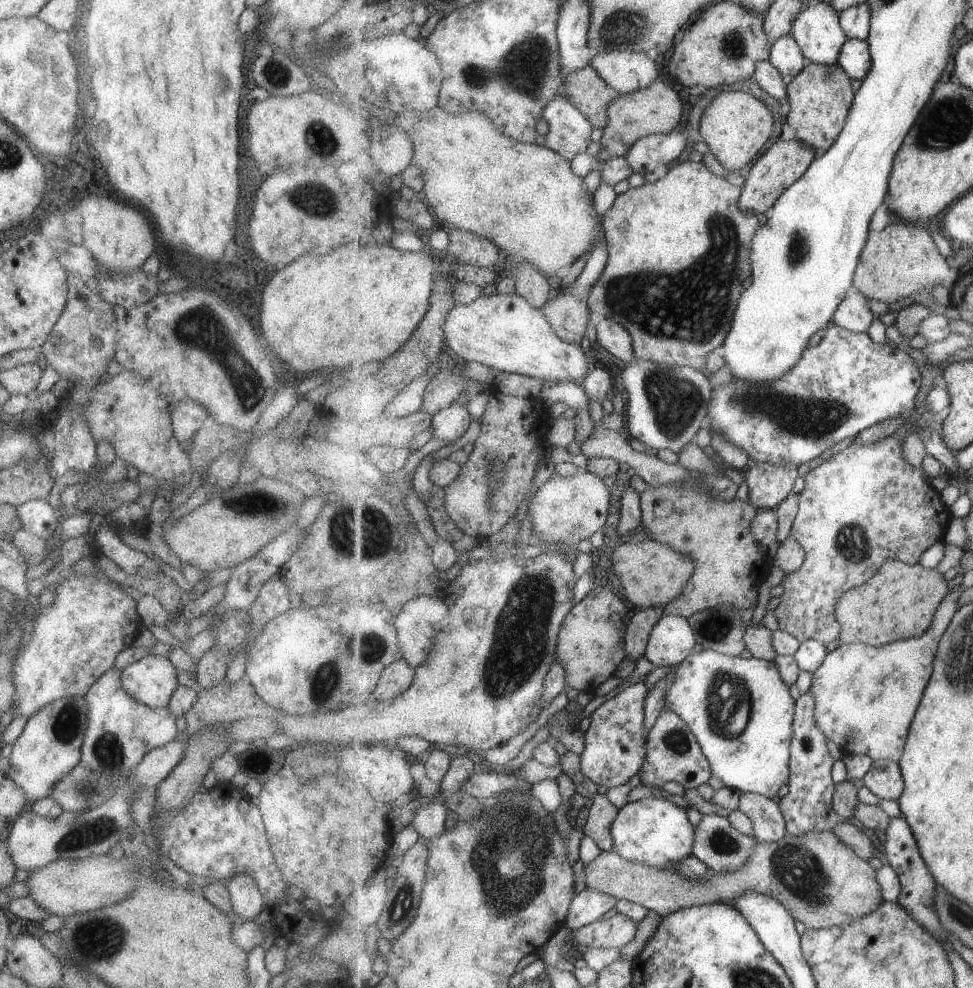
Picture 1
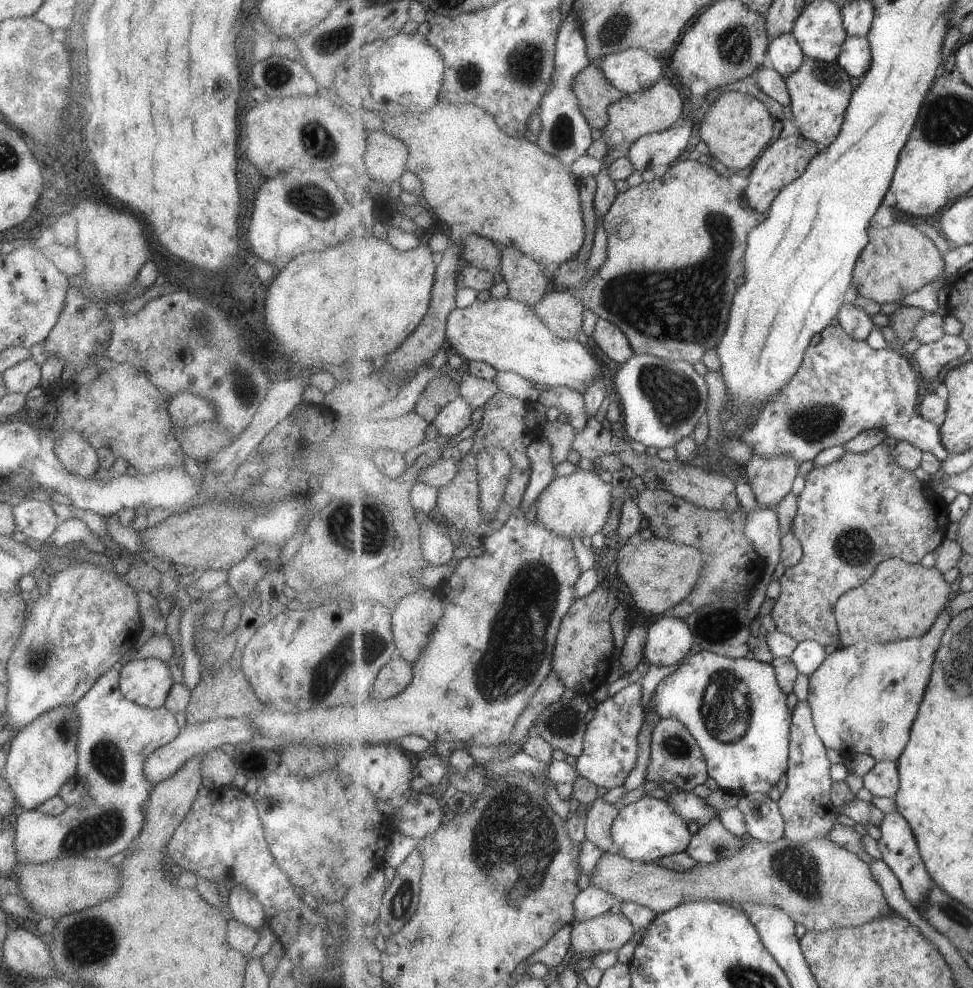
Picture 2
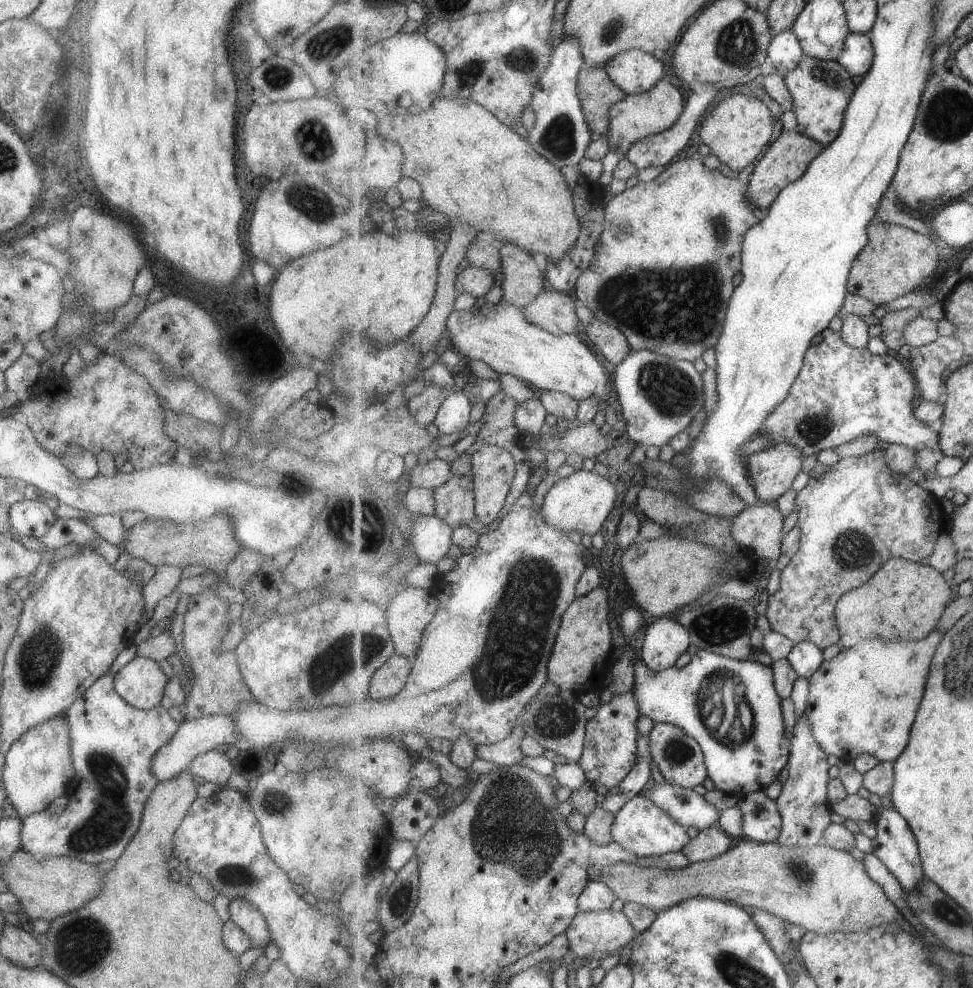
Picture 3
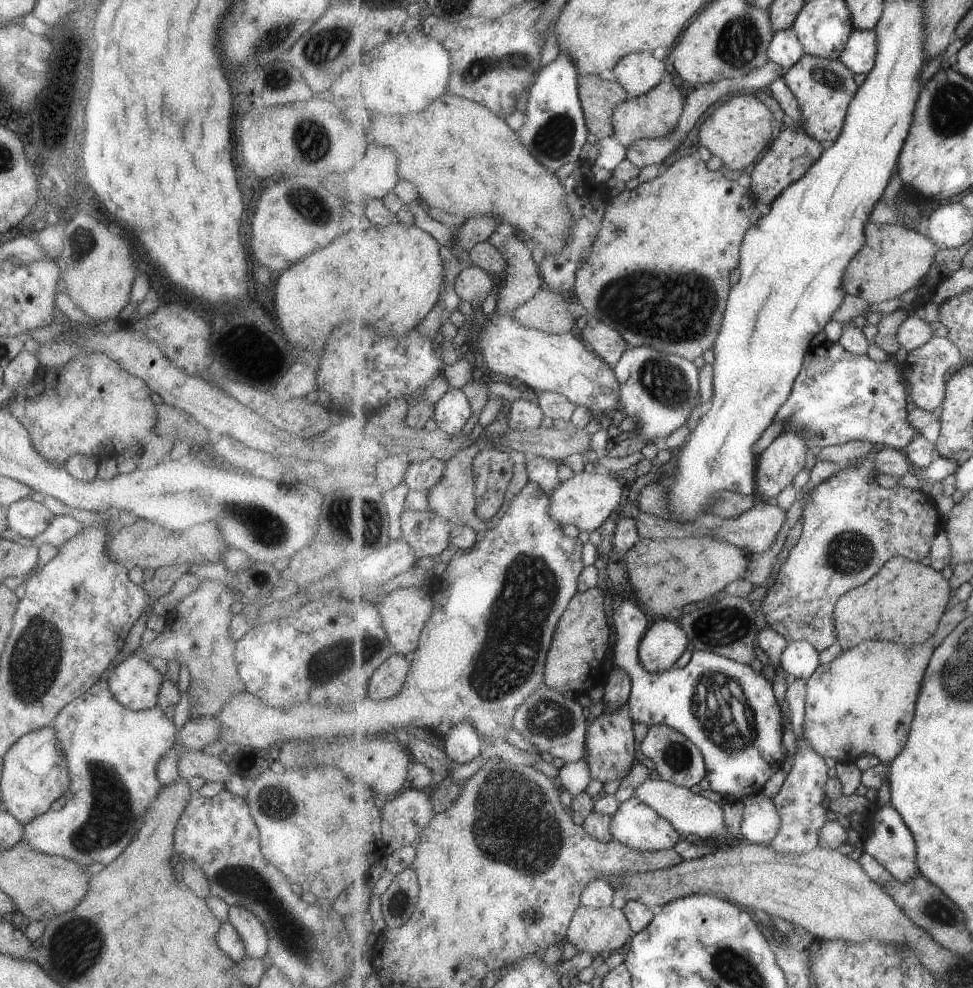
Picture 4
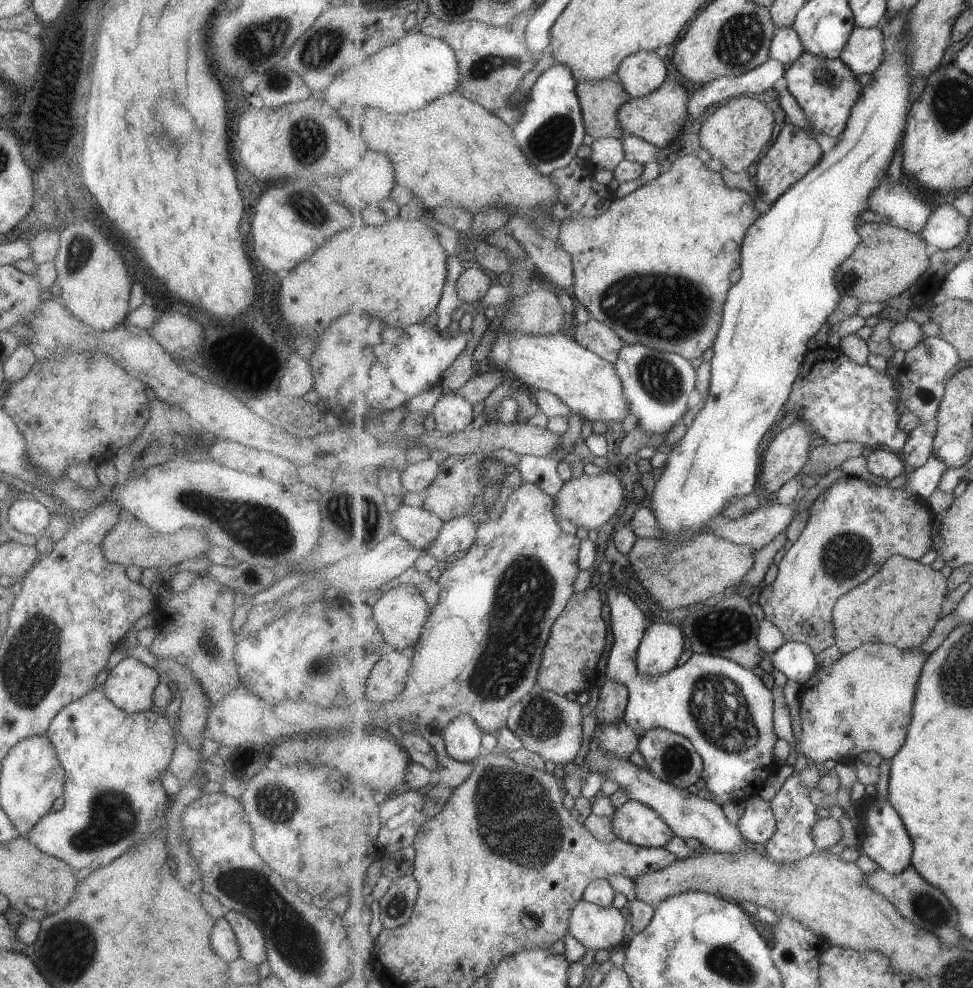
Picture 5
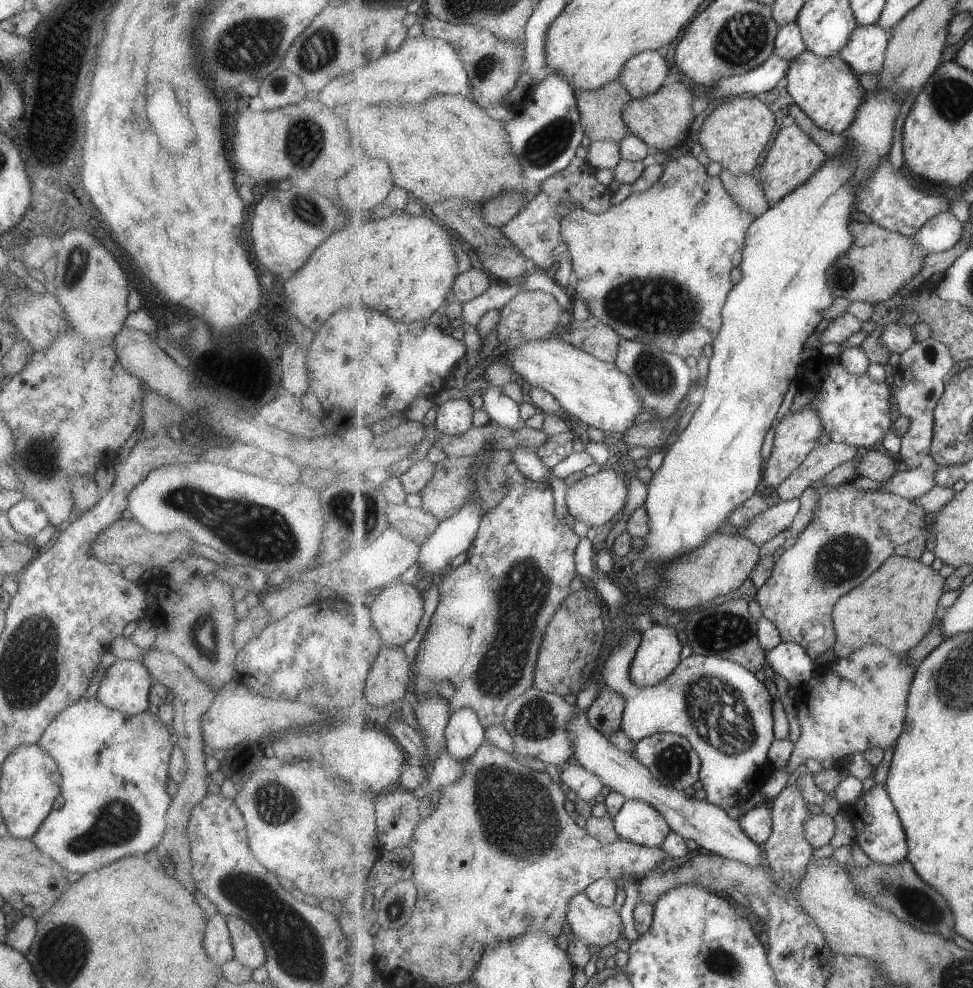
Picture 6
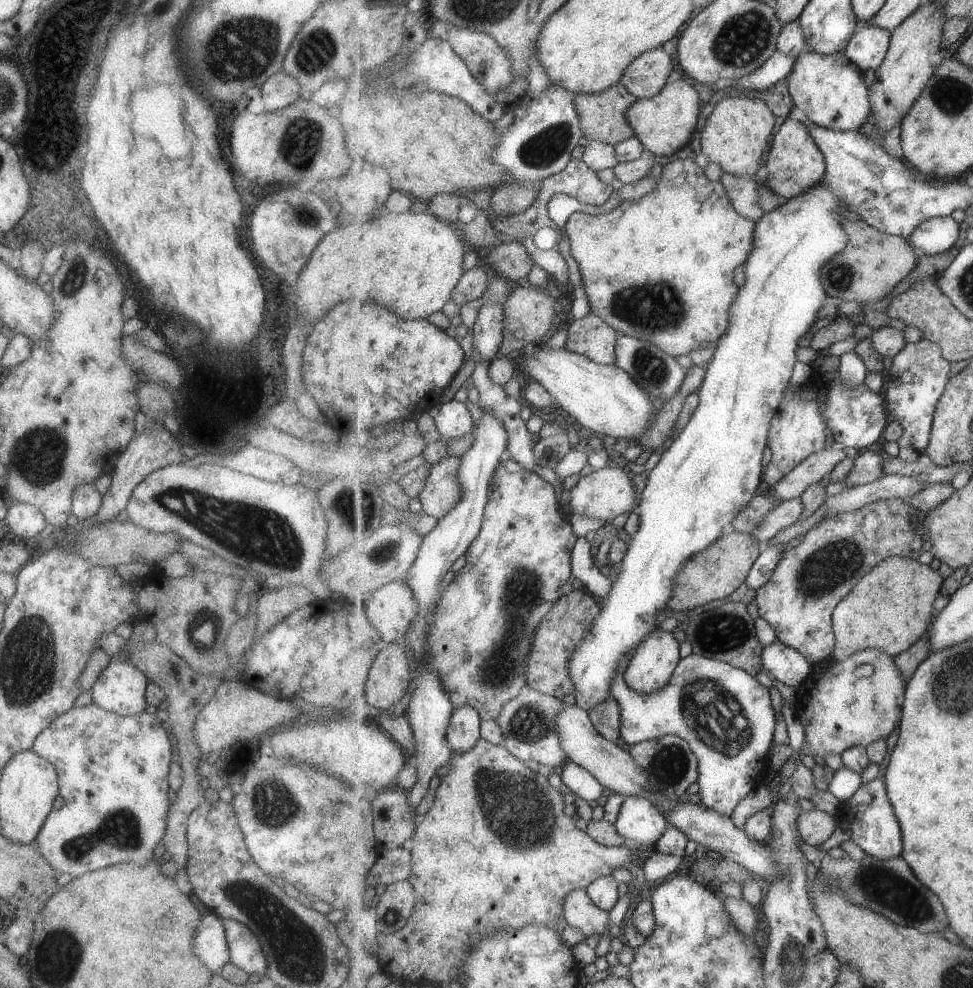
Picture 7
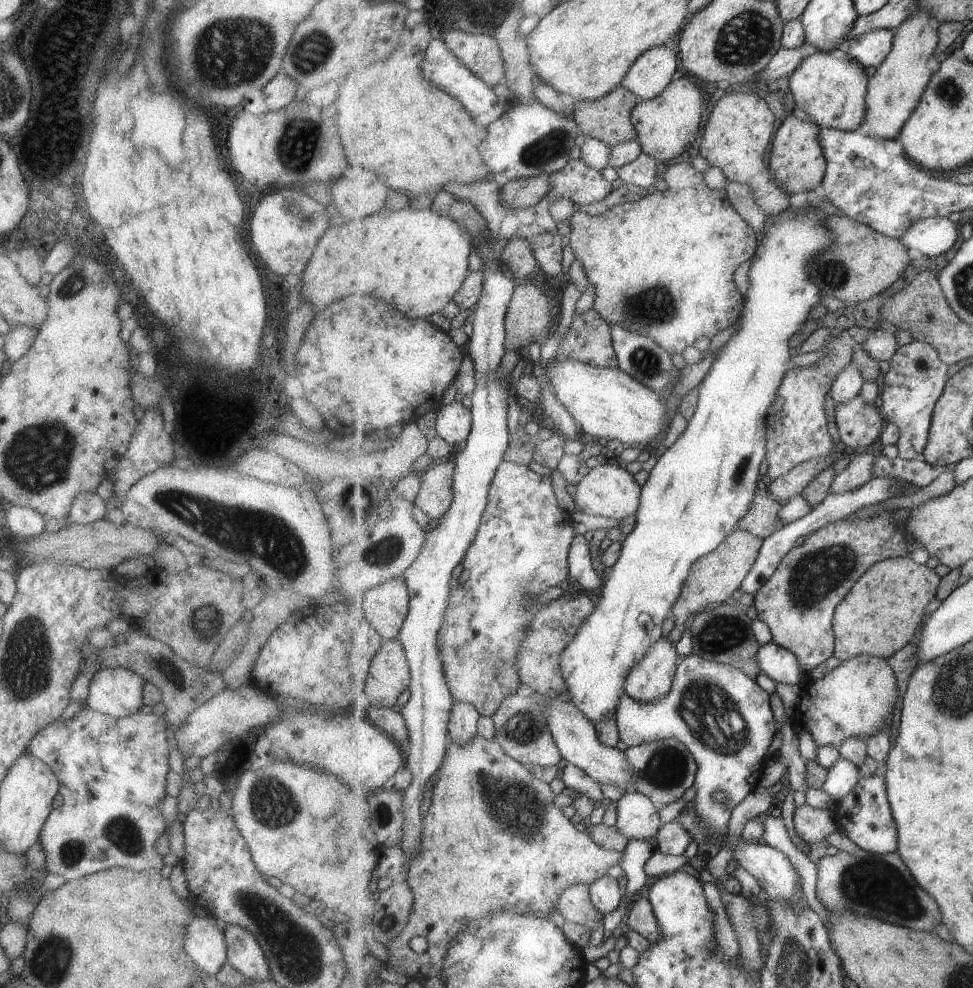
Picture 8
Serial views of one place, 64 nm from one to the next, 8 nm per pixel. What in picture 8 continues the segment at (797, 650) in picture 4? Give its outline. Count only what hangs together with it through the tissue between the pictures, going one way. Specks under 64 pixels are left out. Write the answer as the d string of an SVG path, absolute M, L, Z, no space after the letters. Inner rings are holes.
M774 641L763 644L757 659L762 673L774 683L798 685L808 681L808 674L804 672L799 658L787 648L783 648Z

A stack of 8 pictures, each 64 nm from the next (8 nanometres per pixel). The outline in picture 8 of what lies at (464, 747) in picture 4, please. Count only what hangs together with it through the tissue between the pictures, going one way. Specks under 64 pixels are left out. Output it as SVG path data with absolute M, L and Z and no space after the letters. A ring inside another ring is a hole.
M456 702L452 709L448 735L459 745L469 745L477 736L477 724L482 716L470 703Z

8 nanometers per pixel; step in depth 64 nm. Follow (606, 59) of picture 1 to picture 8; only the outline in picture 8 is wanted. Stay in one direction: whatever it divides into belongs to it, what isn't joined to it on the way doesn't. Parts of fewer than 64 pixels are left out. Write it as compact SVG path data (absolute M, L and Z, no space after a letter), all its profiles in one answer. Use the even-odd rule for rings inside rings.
M667 46L651 48L633 64L622 86L637 94L640 101L657 98L673 82L673 74L679 68L677 57L678 52Z

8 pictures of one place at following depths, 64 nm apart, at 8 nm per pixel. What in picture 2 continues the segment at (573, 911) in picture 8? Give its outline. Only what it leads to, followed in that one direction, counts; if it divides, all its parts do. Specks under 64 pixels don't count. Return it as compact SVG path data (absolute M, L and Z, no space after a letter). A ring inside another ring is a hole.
M622 912L574 921L572 926L572 949L577 957L592 957L596 953L617 951L625 946L637 931Z

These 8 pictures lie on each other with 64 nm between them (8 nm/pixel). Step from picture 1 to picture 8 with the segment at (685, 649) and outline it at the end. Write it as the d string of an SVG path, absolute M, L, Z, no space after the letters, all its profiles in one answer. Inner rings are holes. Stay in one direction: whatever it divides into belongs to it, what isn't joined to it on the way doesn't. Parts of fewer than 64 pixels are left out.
M663 637L629 672L625 692L639 701L652 702L672 691L672 685L681 662L675 644Z

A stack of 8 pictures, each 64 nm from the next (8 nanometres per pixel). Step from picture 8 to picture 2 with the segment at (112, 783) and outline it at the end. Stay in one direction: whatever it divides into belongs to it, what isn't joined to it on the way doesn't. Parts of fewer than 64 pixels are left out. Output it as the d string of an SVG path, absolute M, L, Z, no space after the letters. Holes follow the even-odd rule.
M114 666L103 672L87 693L73 704L73 716L77 716L76 778L85 780L87 796L79 804L66 806L65 811L58 816L48 816L37 810L18 811L12 817L15 824L13 849L16 858L36 864L70 857L105 860L117 853L124 854L127 846L131 845L139 834L143 823L142 805L147 802L152 789L152 785L143 776L145 758L177 736L178 722L174 714L164 706L147 709L129 702L117 690L118 679L118 667Z

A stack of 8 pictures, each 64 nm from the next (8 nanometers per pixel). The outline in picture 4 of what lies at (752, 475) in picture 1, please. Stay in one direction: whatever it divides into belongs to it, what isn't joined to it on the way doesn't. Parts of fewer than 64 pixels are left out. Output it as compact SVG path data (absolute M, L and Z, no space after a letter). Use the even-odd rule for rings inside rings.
M782 432L758 456L757 491L763 500L776 498L805 469L808 445L797 432Z

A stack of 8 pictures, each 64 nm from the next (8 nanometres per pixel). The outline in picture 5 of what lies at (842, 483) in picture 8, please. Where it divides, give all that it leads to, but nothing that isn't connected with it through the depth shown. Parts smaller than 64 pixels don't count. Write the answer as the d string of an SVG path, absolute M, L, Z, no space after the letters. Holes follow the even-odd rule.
M872 448L866 454L867 469L875 477L893 484L894 478L905 474L906 466L901 455L888 448Z

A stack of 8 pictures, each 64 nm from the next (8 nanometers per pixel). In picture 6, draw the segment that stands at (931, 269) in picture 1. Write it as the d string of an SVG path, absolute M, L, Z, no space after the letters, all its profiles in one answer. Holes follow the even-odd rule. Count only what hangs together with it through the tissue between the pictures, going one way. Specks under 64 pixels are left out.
M852 222L856 244L849 248L846 256L841 256L829 272L829 288L833 296L847 298L856 302L878 304L897 295L925 267L925 251L913 237L889 232L879 224Z

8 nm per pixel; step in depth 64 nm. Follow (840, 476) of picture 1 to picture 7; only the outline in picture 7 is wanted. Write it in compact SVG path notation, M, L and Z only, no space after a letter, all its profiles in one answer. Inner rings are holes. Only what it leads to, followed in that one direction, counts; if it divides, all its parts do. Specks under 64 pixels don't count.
M889 498L877 500L855 512L833 514L821 520L811 532L805 534L798 546L784 552L773 578L757 591L755 599L760 618L767 620L775 628L778 640L791 648L797 648L809 660L811 666L823 660L829 661L836 648L834 612L841 600L861 582L863 576L867 576L883 560L893 556L918 560L927 549L925 537L918 529L918 524L913 524L913 509L903 499Z

